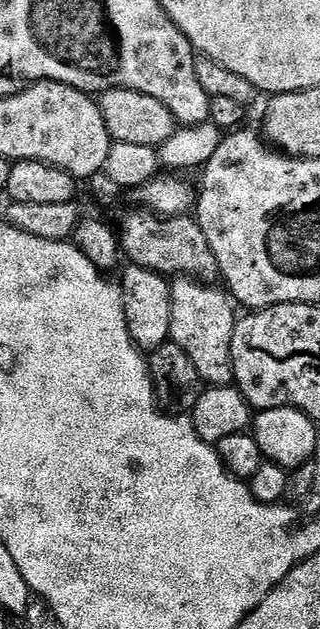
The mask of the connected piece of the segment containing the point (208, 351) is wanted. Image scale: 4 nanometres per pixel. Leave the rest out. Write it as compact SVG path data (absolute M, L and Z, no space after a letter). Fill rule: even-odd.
M184 276L172 279L169 288L169 342L185 353L186 360L193 365L194 372L205 384L227 386L233 382L231 340L235 325L235 306L220 289L217 291L213 288L212 285Z

